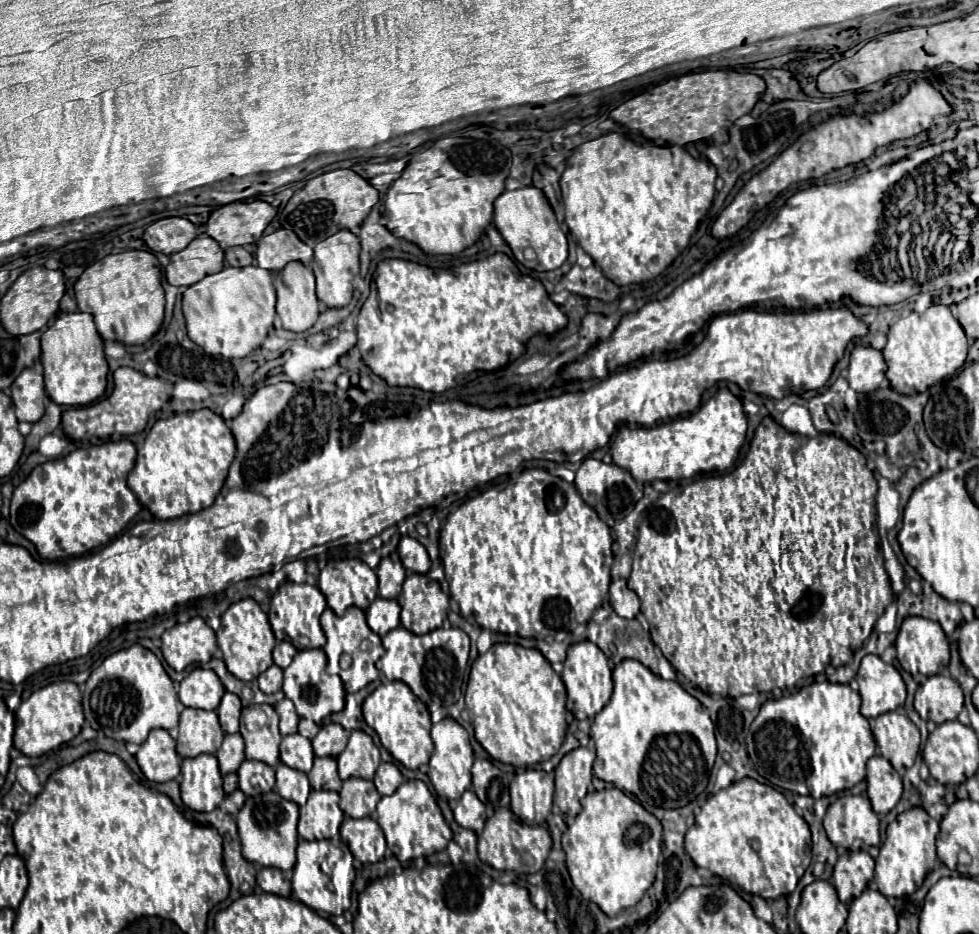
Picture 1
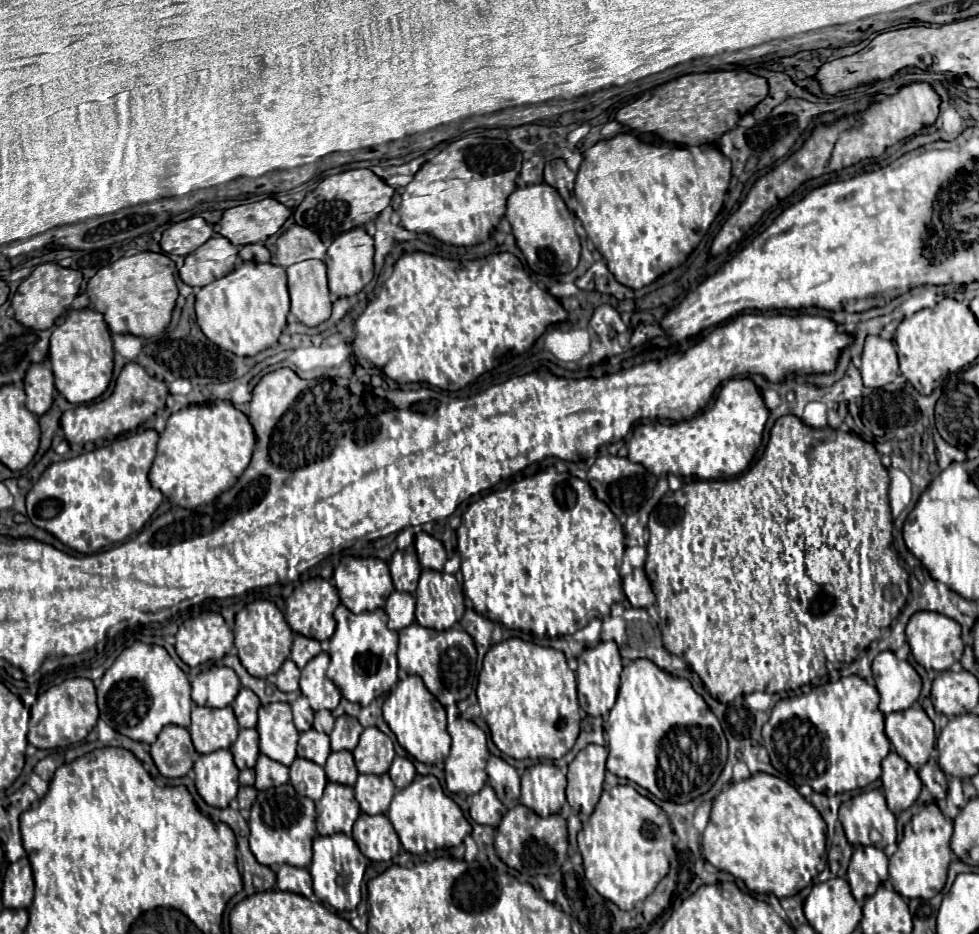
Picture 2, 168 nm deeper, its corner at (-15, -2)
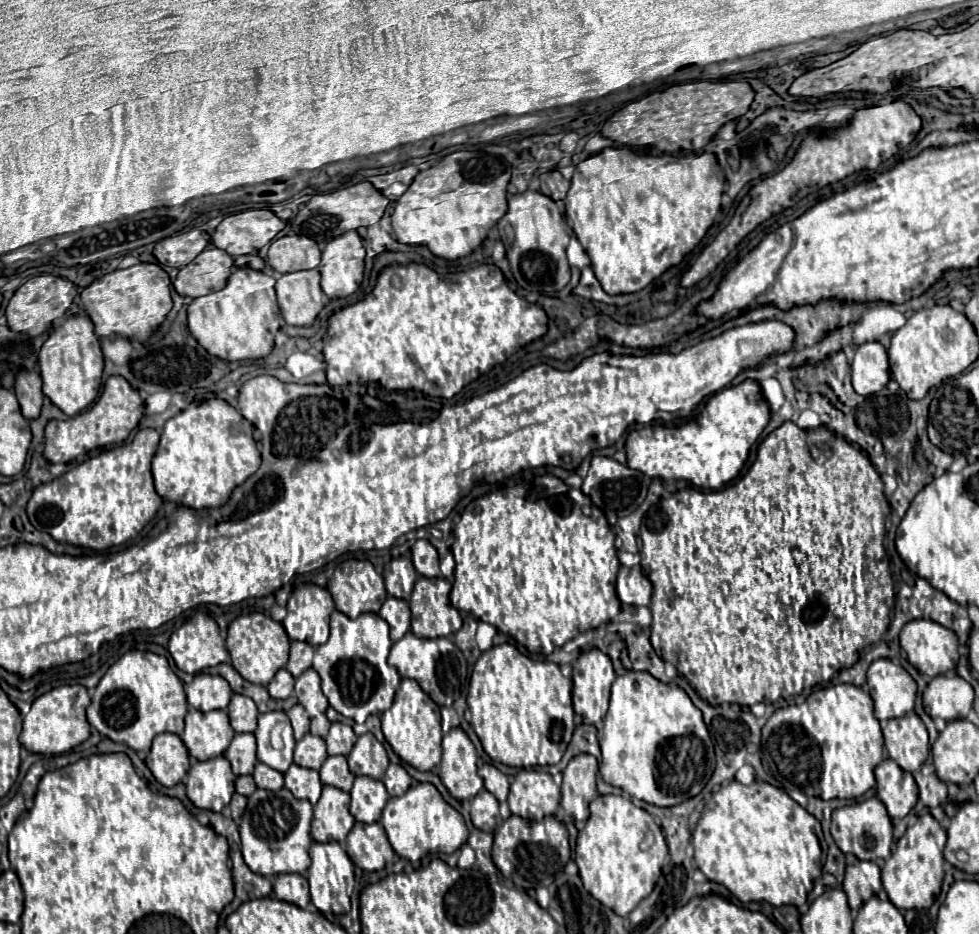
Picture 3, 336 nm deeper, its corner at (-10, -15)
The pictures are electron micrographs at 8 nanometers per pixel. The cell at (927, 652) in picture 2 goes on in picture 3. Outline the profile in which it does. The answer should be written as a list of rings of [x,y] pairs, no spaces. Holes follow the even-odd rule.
[[[925,619],[909,621],[899,635],[901,647],[907,653],[909,663],[927,677],[943,675],[955,669],[959,661],[957,635]]]

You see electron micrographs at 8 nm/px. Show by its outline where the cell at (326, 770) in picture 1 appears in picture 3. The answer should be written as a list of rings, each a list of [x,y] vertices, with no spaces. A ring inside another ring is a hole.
[[[337,755],[337,757],[329,757],[323,767],[319,769],[321,773],[321,783],[323,785],[333,785],[341,791],[351,791],[353,787],[353,775],[347,767],[347,759],[343,755]]]

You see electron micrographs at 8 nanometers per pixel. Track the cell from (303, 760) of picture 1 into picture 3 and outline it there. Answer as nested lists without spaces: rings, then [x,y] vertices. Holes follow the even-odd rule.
[[[307,733],[295,747],[295,763],[299,767],[307,767],[307,769],[321,769],[321,765],[327,759],[327,751],[325,751],[325,741],[317,735]]]

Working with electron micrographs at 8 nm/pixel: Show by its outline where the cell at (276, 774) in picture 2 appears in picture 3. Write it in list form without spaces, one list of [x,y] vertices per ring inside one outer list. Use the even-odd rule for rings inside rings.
[[[257,763],[255,765],[255,773],[253,773],[255,785],[259,789],[267,789],[267,791],[279,791],[283,787],[283,775],[271,767],[267,767],[265,763]]]

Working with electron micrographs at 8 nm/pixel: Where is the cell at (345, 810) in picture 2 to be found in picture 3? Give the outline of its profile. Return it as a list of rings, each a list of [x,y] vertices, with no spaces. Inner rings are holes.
[[[323,787],[323,795],[315,805],[315,815],[311,823],[311,837],[319,843],[345,843],[347,833],[351,831],[355,819],[349,813],[349,793],[339,791],[337,787]]]

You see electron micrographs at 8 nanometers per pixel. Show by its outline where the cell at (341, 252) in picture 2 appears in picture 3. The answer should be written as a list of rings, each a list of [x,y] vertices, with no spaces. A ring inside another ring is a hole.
[[[347,231],[339,239],[331,239],[323,251],[319,265],[321,289],[329,299],[343,299],[353,295],[365,271],[365,247],[357,231]]]

